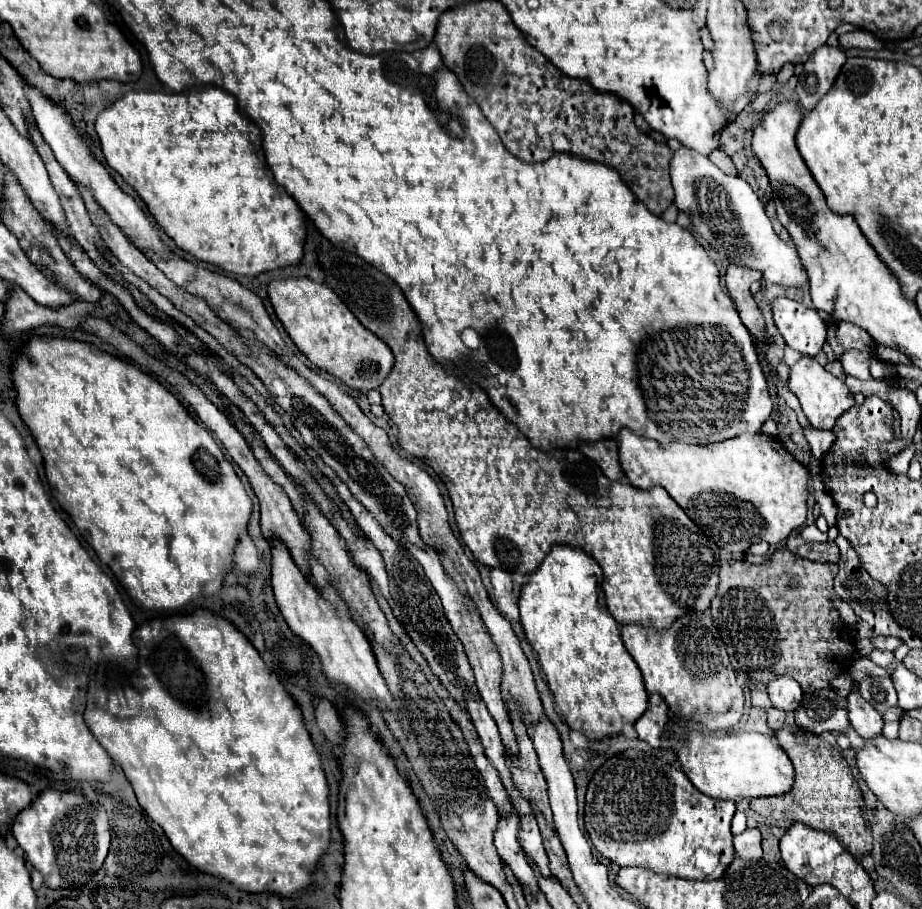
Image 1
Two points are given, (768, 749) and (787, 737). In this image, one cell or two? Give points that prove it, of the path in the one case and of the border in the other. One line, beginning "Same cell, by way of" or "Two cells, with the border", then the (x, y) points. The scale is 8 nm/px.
Two cells, with the border (749, 801), (756, 797), (783, 795), (790, 791), (794, 784), (795, 771), (792, 762), (784, 749), (780, 747), (776, 738)

